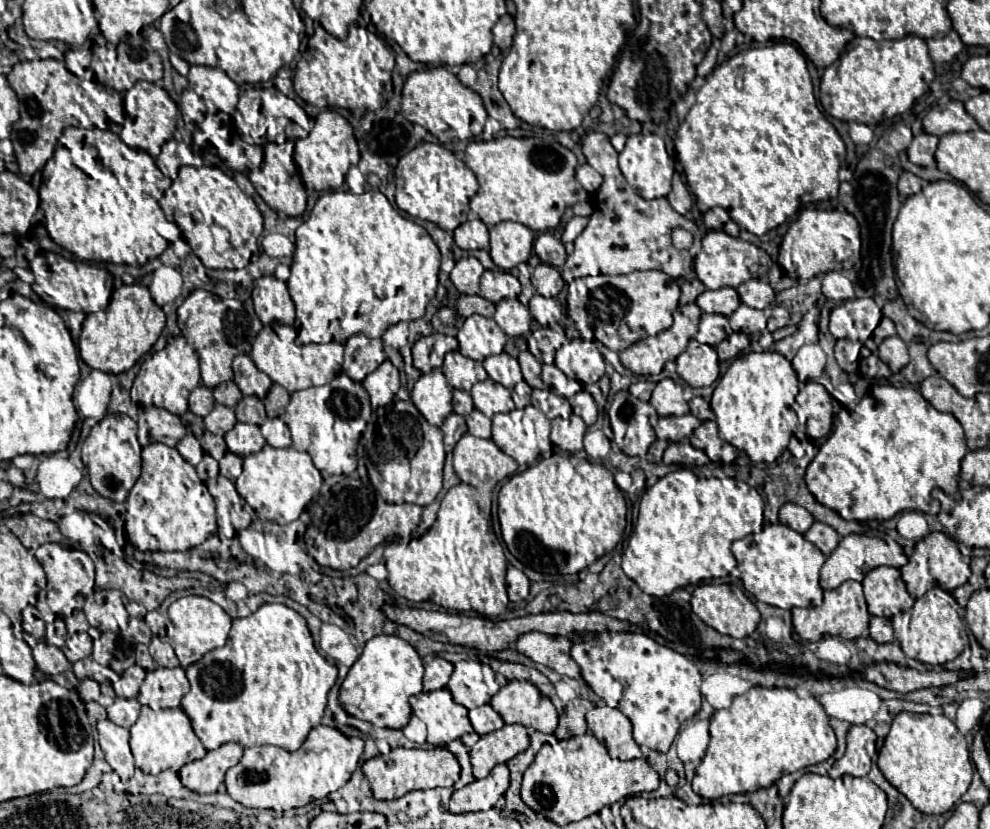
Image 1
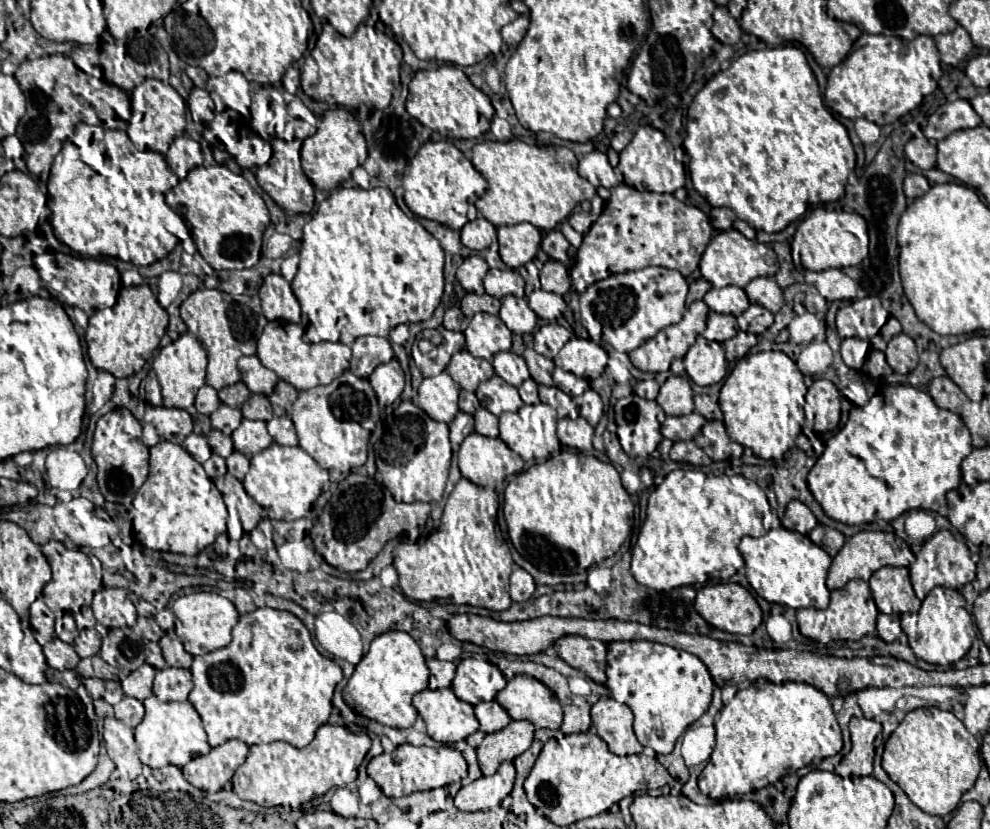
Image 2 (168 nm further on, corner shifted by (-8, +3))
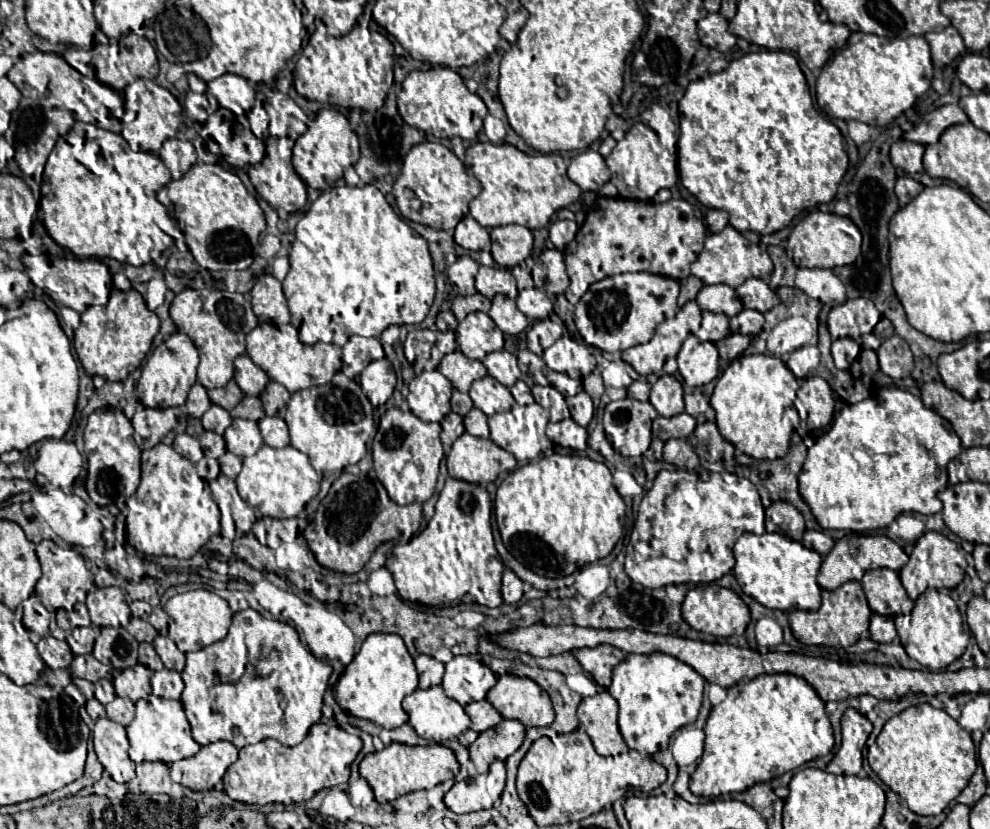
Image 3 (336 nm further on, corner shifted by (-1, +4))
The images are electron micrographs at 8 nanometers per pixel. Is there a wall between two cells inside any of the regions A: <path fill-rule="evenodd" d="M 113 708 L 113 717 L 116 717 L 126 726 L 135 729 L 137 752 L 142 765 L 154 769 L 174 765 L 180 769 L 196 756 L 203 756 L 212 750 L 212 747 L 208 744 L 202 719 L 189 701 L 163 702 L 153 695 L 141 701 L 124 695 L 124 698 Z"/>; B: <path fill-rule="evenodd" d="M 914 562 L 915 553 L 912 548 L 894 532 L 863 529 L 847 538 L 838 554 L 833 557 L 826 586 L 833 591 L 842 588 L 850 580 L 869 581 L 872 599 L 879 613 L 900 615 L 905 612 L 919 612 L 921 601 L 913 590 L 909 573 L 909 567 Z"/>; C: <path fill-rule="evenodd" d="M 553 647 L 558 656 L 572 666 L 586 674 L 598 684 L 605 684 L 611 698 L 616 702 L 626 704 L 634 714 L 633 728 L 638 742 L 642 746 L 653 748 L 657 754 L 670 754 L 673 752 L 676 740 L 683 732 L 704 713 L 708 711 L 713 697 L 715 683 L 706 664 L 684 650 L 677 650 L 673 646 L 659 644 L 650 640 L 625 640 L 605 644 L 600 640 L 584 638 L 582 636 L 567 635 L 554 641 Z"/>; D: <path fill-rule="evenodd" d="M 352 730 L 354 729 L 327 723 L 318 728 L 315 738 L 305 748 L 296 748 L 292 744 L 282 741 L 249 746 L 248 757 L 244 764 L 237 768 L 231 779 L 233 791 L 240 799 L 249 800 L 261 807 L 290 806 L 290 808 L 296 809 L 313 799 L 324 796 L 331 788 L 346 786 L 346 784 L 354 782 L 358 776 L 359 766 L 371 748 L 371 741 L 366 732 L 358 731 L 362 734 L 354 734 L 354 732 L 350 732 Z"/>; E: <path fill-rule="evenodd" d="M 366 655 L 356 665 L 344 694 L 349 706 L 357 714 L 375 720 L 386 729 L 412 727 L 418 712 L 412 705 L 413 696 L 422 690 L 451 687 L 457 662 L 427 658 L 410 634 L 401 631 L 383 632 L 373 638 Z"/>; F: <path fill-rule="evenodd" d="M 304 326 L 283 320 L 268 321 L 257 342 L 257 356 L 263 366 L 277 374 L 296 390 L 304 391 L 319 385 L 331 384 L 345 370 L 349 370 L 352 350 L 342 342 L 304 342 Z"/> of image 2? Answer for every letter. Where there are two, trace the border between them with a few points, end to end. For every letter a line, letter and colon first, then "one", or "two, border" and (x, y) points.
A: two, border (143, 701), (144, 715), (135, 728)
B: two, border (908, 567), (884, 565), (869, 578), (869, 581)
C: two, border (607, 645), (604, 668), (605, 683)
D: one
E: two, border (426, 659), (425, 665), (429, 671), (429, 688)
F: one

